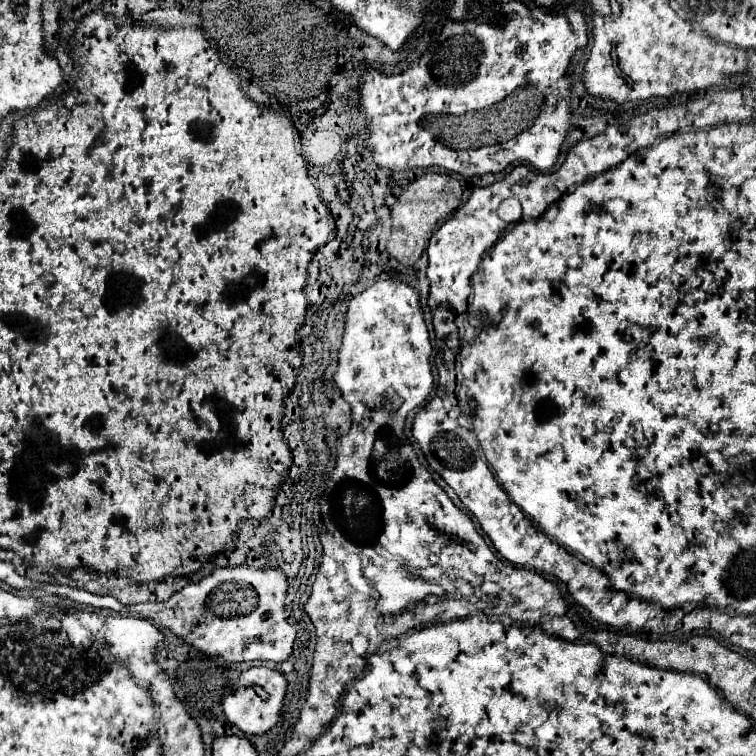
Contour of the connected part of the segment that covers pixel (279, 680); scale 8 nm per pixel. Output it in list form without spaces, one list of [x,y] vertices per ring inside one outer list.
[[[252,667],[240,673],[234,693],[224,699],[222,709],[226,719],[236,725],[246,735],[260,735],[272,729],[278,723],[278,713],[286,695],[286,679],[280,671],[272,671],[268,667]]]

